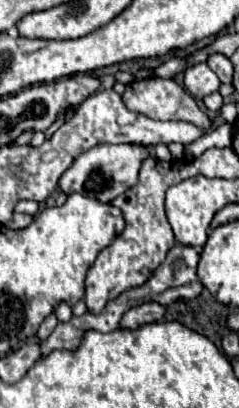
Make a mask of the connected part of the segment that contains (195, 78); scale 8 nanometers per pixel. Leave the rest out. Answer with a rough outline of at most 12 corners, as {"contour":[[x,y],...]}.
{"contour":[[207,63],[185,71],[185,89],[195,97],[217,91],[219,77]]}

